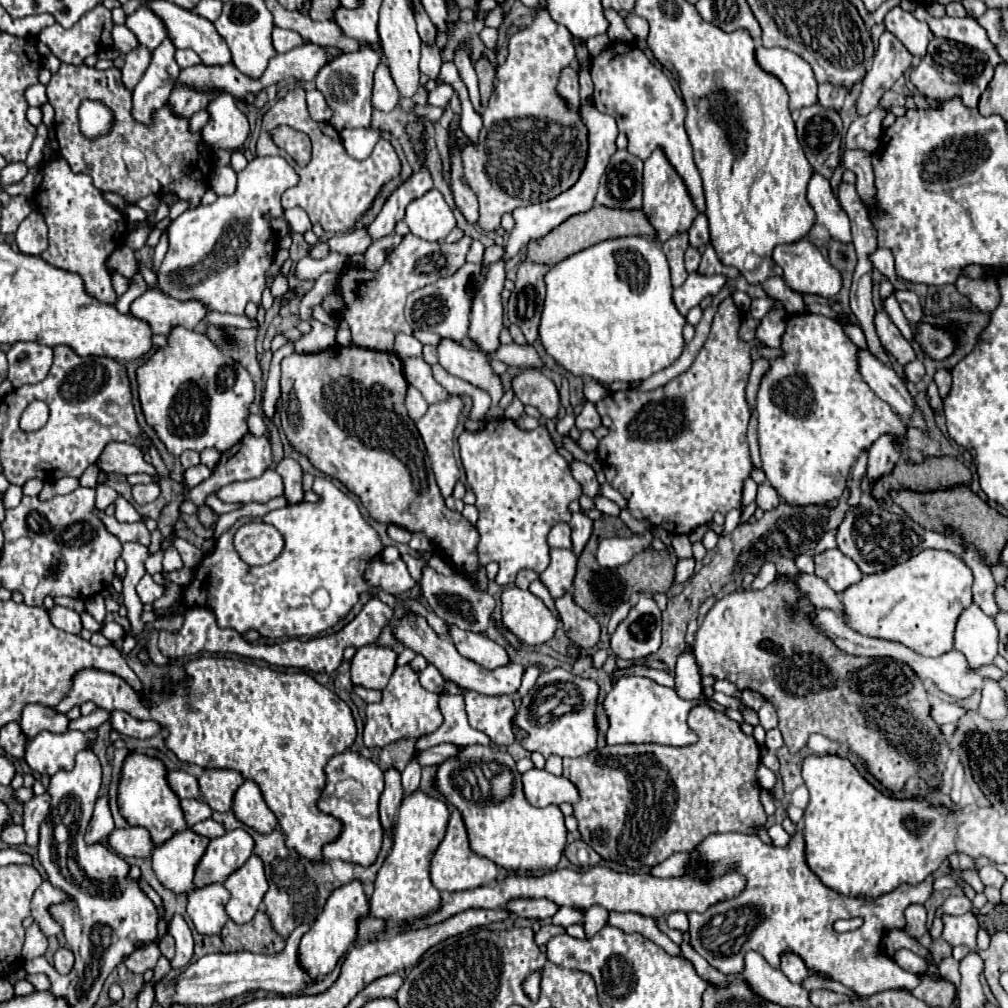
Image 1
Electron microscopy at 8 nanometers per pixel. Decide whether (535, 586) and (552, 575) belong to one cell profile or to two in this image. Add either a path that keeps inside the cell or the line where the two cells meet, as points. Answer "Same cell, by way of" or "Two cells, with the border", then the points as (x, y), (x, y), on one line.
Two cells, with the border (539, 578), (540, 581), (542, 581), (542, 583), (548, 588), (548, 591), (550, 592), (552, 599), (555, 600)

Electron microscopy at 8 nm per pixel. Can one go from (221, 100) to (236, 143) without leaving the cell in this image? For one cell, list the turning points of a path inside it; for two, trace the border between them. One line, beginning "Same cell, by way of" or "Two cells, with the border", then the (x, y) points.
Same cell, by way of (229, 137)

